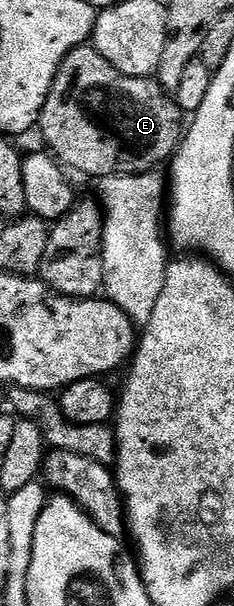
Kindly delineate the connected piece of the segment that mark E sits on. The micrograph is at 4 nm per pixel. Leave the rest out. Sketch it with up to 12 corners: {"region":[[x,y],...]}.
{"region":[[91,44],[60,65],[38,133],[88,177],[160,167],[186,133],[159,80]]}

